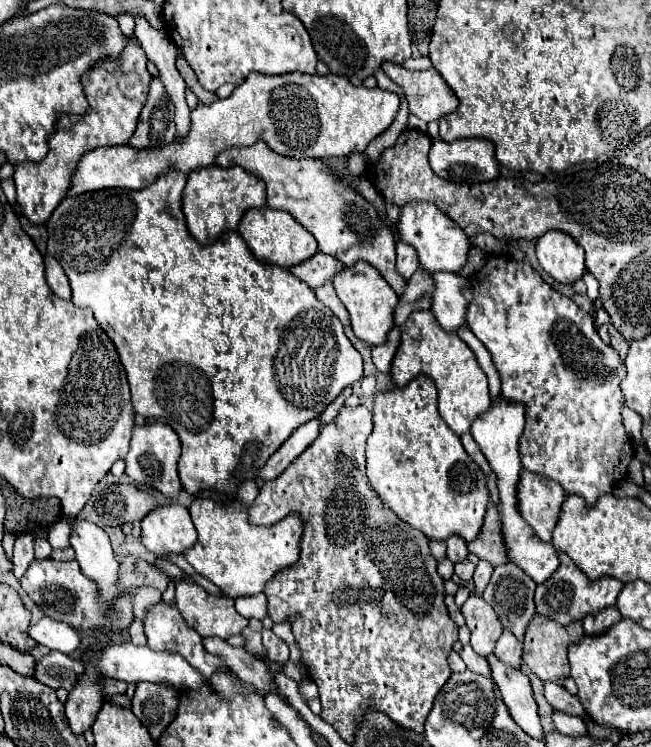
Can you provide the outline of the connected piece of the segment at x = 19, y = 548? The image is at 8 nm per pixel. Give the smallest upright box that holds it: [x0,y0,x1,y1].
[13,534,33,578]

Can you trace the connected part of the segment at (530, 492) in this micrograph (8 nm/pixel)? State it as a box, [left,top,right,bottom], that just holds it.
[517,470,567,542]

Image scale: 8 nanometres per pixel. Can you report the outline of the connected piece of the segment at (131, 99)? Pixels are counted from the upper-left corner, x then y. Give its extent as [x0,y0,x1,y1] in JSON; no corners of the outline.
[13,38,151,224]

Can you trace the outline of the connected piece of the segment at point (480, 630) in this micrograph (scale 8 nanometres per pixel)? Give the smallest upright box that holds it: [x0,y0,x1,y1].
[461,594,503,656]

